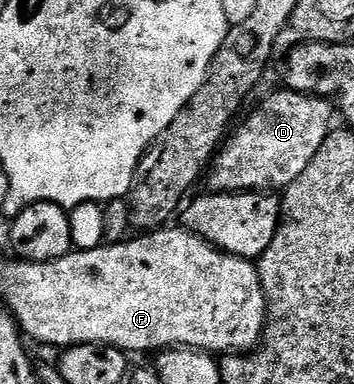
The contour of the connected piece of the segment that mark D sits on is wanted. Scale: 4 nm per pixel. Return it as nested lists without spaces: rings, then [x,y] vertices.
[[[280,89],[265,104],[262,105],[261,111],[257,111],[237,132],[234,130],[232,134],[224,140],[223,146],[218,150],[215,158],[212,160],[211,166],[207,171],[207,180],[209,179],[208,190],[213,193],[240,193],[243,191],[256,191],[258,193],[281,193],[286,187],[292,185],[299,177],[299,173],[303,173],[303,169],[307,169],[307,165],[311,165],[311,161],[315,157],[315,153],[319,153],[319,149],[323,145],[323,141],[327,141],[327,137],[334,131],[335,123],[333,123],[333,111],[335,115],[335,107],[333,107],[328,98],[320,95],[304,95],[298,91],[290,91],[288,89]]]

